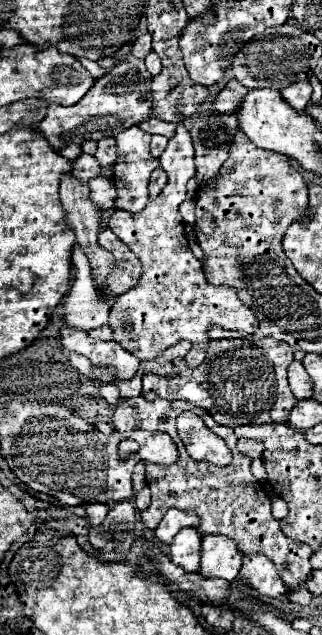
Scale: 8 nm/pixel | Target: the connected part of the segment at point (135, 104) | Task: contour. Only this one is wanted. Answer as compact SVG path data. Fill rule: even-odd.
M142 33L136 39L128 57L116 63L110 71L106 71L80 103L72 107L64 107L56 103L50 105L46 119L40 121L38 125L38 131L46 137L46 141L54 149L64 147L68 141L82 143L84 139L90 139L90 137L92 139L116 137L116 133L130 129L134 125L140 125L142 121L152 117L152 93L148 89L152 75L146 71L146 65L144 65L144 57L152 49L150 43L152 43L150 33Z

